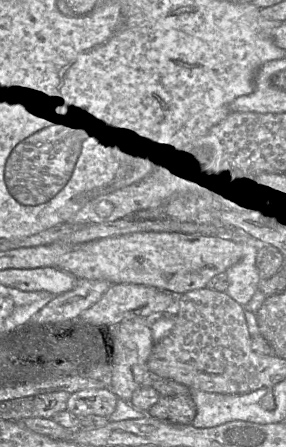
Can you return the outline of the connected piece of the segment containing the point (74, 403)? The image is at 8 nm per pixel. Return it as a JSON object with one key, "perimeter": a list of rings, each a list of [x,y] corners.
{"perimeter":[[[111,388],[79,390],[70,394],[67,410],[77,417],[109,417],[115,410],[117,399]]]}

